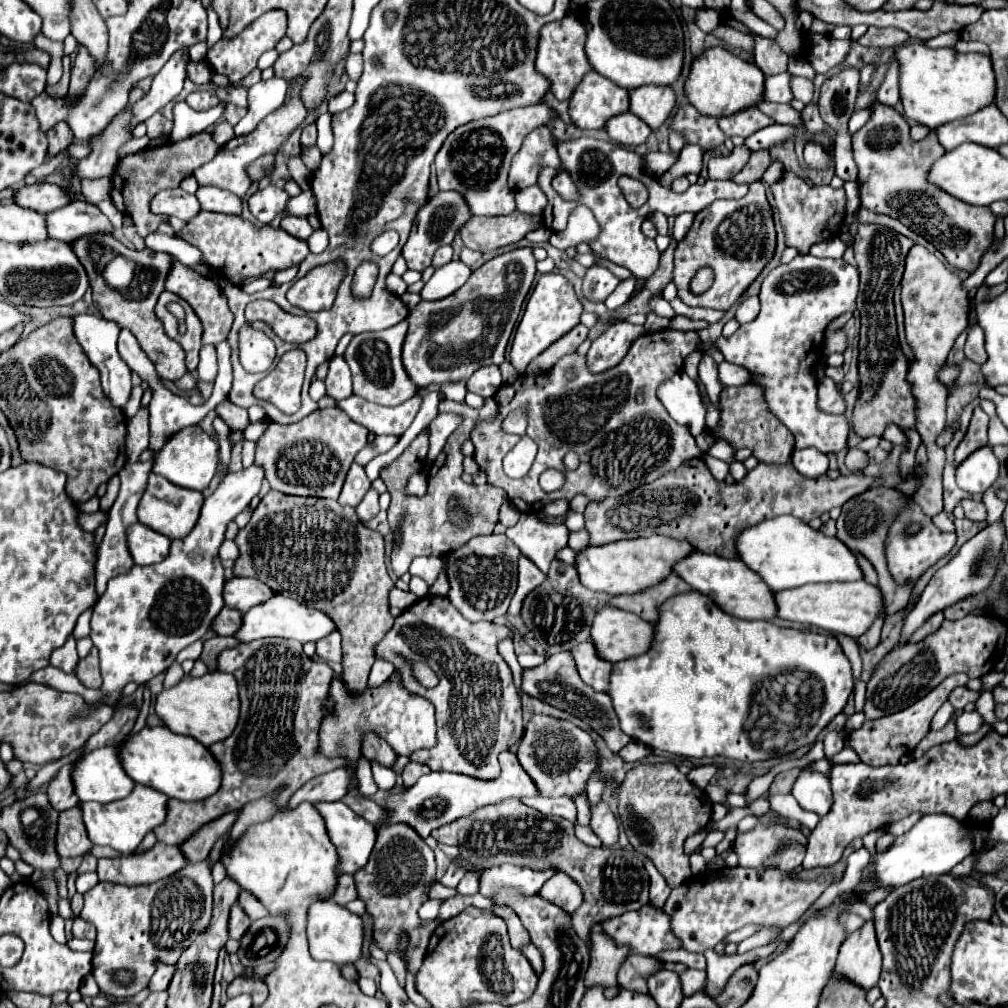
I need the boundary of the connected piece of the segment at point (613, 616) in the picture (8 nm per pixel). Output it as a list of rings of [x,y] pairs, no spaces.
[[[603,607],[591,623],[591,643],[599,659],[617,663],[635,655],[643,655],[653,637],[651,623],[633,613]]]

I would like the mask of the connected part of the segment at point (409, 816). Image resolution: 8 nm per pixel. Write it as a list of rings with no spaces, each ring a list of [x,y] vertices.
[[[503,751],[499,755],[501,763],[501,775],[495,781],[479,781],[467,775],[459,773],[429,773],[417,779],[415,785],[405,787],[401,793],[391,793],[385,801],[385,813],[387,813],[387,825],[393,823],[407,823],[411,825],[419,837],[429,837],[429,833],[445,823],[451,823],[463,815],[473,813],[475,809],[497,803],[503,799],[521,799],[521,797],[537,797],[539,791],[531,777],[523,771],[523,767],[517,761],[517,755],[511,751]]]

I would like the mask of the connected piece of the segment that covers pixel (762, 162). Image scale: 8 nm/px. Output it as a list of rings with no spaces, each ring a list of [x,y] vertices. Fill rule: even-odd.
[[[769,149],[755,151],[755,153],[751,153],[751,159],[747,161],[747,165],[733,177],[733,181],[737,181],[737,183],[753,183],[753,181],[759,181],[769,165],[771,165]]]

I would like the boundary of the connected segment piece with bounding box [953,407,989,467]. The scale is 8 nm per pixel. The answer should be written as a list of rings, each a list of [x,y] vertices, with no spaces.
[[[977,407],[975,413],[973,413],[969,431],[967,431],[965,439],[961,441],[961,445],[957,447],[957,451],[955,451],[955,461],[953,461],[955,467],[961,465],[963,459],[967,459],[971,453],[975,453],[977,449],[987,445],[987,423],[989,423],[989,417],[983,413],[981,407]]]

